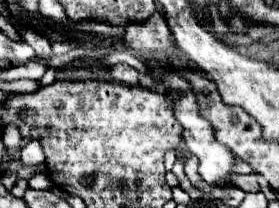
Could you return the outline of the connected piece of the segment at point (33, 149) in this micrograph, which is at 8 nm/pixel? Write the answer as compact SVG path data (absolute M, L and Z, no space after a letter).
M28 142L28 144L22 148L22 162L24 162L26 166L44 162L44 152L42 152L42 148L40 148L40 142Z

